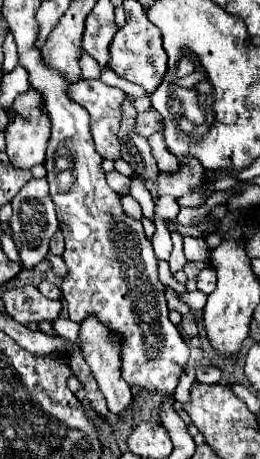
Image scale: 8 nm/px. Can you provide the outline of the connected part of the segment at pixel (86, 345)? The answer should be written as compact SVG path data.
M88 317L86 321L80 323L80 333L78 333L78 339L80 339L80 353L84 357L84 361L90 365L92 369L92 375L102 391L102 395L106 397L106 405L108 409L116 415L116 417L124 417L126 409L130 407L132 403L132 393L130 393L130 385L126 381L122 381L122 371L120 371L120 349L118 345L114 345L110 341L110 333L106 333L106 327L100 325L98 317Z

